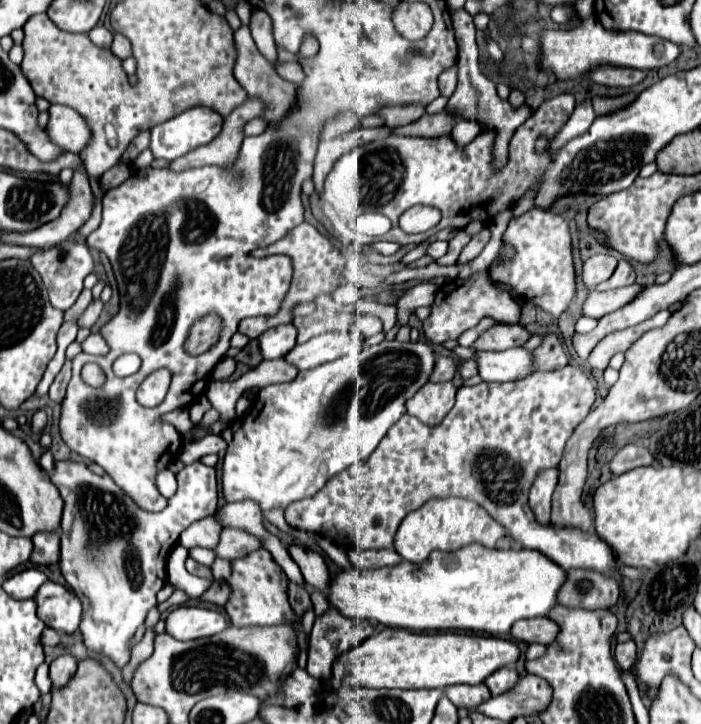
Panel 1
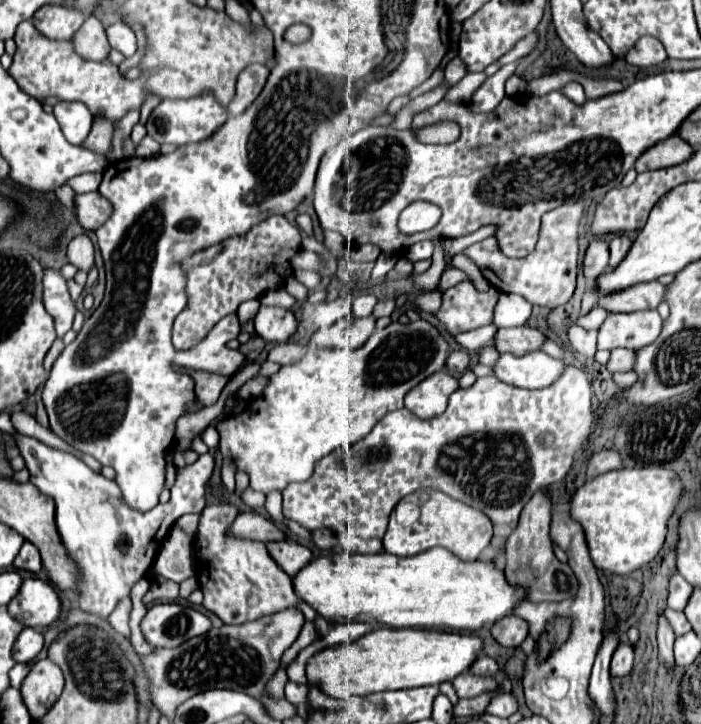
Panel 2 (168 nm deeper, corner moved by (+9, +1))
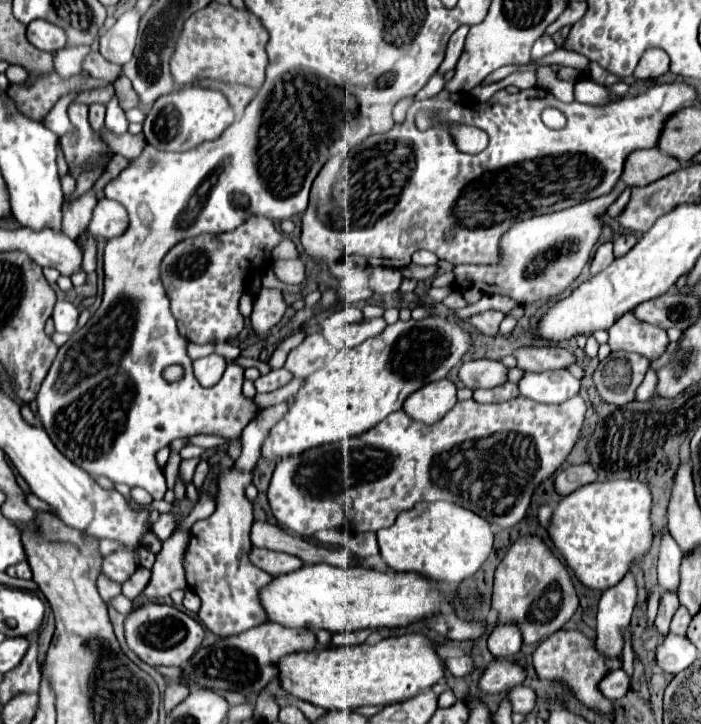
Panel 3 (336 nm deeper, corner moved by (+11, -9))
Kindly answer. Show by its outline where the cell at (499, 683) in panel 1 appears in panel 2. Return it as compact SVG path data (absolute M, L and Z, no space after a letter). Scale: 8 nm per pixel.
M482 654L482 658L478 658L474 666L470 666L470 674L476 676L496 676L496 672L498 672L498 664L486 654Z

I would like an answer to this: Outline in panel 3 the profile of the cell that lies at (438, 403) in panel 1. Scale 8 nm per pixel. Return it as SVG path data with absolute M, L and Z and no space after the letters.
M436 380L436 384L426 384L416 392L416 396L408 396L404 402L404 412L414 420L424 424L434 424L456 404L456 386L450 380Z

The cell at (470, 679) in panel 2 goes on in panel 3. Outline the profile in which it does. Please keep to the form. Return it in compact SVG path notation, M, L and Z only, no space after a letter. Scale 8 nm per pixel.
M492 660L480 678L480 688L484 692L510 692L526 680L526 670L512 660Z

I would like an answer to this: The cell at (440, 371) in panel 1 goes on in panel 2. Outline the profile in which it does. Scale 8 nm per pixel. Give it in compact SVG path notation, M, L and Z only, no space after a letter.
M460 350L460 352L450 352L450 358L446 358L446 370L450 374L462 374L468 368L470 356L468 352Z

